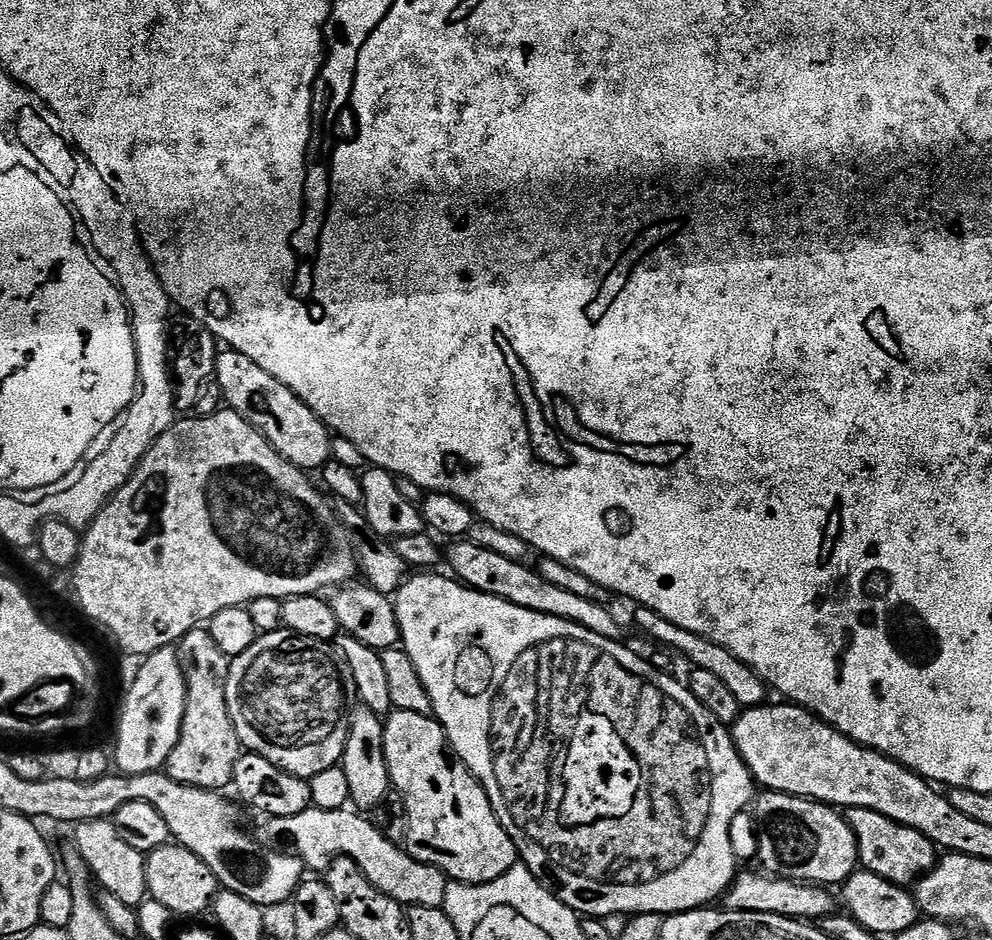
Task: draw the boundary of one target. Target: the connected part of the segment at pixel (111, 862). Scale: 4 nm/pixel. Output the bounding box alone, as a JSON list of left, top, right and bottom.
[75,819,148,908]

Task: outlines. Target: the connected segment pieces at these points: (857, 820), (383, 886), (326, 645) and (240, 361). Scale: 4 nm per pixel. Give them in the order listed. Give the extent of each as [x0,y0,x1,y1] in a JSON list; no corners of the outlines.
[[846,808,938,886],[264,808,449,908],[226,630,353,781],[214,350,334,470]]

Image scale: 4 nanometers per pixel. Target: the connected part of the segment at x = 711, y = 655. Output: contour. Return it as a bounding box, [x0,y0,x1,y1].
[635,606,770,709]

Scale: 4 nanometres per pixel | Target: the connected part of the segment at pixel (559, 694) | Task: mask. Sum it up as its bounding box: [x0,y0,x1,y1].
[394,574,754,918]

